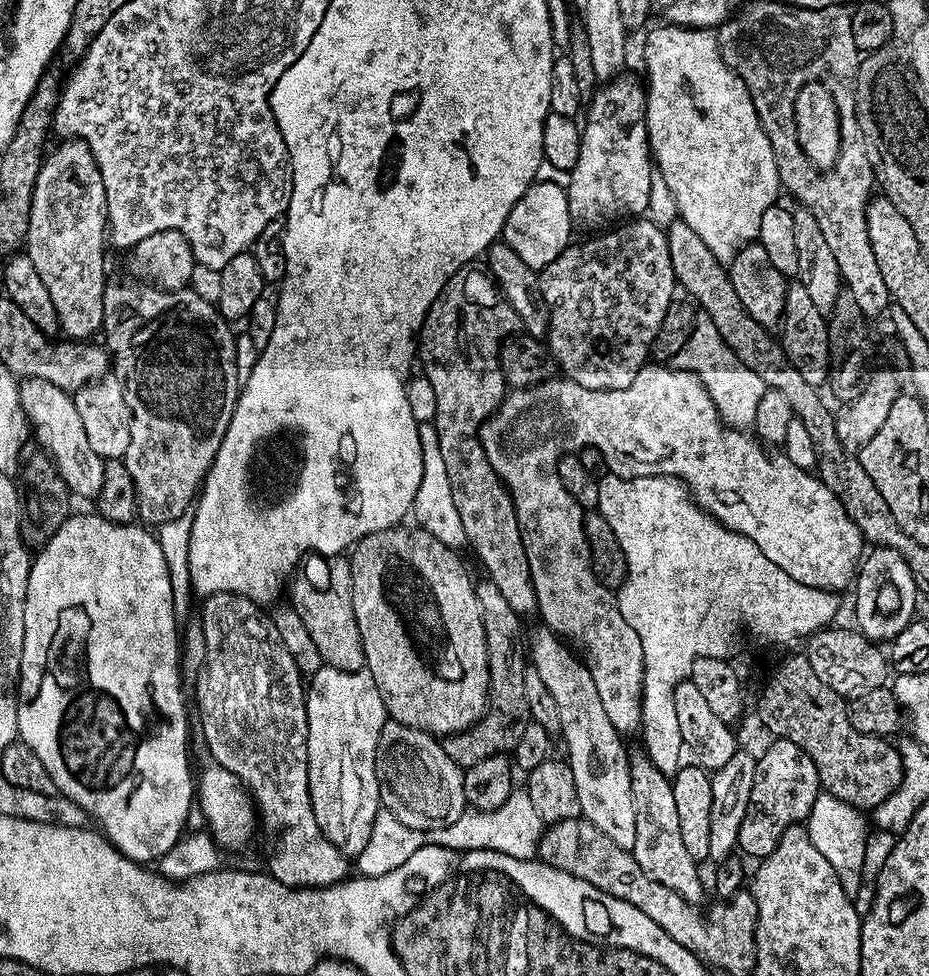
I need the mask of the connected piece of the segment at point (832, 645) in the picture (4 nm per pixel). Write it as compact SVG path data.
M836 627L820 629L807 637L804 655L813 667L814 674L826 686L830 686L839 696L845 698L883 687L887 683L886 676L889 677L890 674L890 662L885 651L883 654L879 645L865 639L858 630Z

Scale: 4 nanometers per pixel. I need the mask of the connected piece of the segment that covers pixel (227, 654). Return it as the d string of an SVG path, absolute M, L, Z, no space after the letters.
M219 592L207 597L203 604L198 623L206 636L208 664L207 671L200 676L194 707L200 711L200 732L212 755L209 757L239 778L255 801L258 824L265 832L268 875L291 888L324 888L327 884L338 884L349 875L350 860L321 834L314 818L308 789L308 715L302 674L298 666L294 666L294 658L290 658L290 650L286 650L276 625L267 615L263 616L260 613L263 611L247 596Z

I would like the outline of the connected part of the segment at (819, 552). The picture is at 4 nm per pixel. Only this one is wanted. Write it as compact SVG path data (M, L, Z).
M649 362L636 375L634 382L630 382L630 386L626 386L622 390L586 390L586 386L578 386L578 382L573 380L553 378L544 380L541 384L535 384L529 388L518 388L509 391L507 394L509 396L505 400L503 397L497 403L495 412L480 427L480 441L484 447L486 458L490 458L490 466L494 466L498 478L508 487L508 491L512 494L514 510L518 514L518 526L520 527L522 542L524 543L524 550L528 559L530 574L532 575L538 616L544 619L541 621L551 628L561 640L567 642L575 649L580 659L583 660L586 667L590 670L590 678L594 678L594 686L598 689L598 699L602 702L602 710L606 710L606 718L610 718L610 726L614 726L616 732L621 734L632 732L632 734L636 734L640 730L642 720L642 706L640 703L642 702L642 686L644 685L642 642L638 642L638 634L634 634L634 626L630 626L630 622L626 622L626 618L622 618L620 608L616 604L615 595L609 588L602 586L602 582L598 582L598 578L594 578L592 561L588 558L588 543L585 542L583 535L568 536L568 512L564 509L566 493L562 482L558 478L558 470L556 469L558 462L565 454L576 454L581 448L592 445L605 455L605 460L613 476L625 476L626 478L638 478L639 476L678 477L686 485L692 499L695 500L699 508L703 508L708 515L713 516L719 524L726 526L731 532L742 534L745 540L754 542L754 546L758 546L758 550L762 550L762 554L766 554L766 558L770 558L770 562L774 562L774 566L786 570L786 574L790 574L790 578L794 578L794 582L802 582L802 586L819 588L822 592L839 593L841 591L840 588L846 587L847 584L849 587L855 581L861 559L866 552L866 541L863 534L858 530L858 526L854 526L850 514L846 514L844 503L837 498L834 490L830 490L830 486L823 484L819 475L794 466L794 462L790 462L788 456L783 454L771 456L768 453L771 451L755 435L739 428L728 427L718 414L718 410L706 390L706 386L693 372L675 366L665 366L660 362Z

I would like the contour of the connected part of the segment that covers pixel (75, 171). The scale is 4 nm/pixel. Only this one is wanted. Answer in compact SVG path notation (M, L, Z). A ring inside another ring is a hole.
M64 138L59 141L60 145L56 149L49 151L45 155L38 174L36 175L36 185L32 191L32 205L30 205L30 214L28 215L28 234L26 237L26 255L30 262L34 262L34 270L38 270L38 278L46 282L46 290L50 290L50 299L54 302L54 310L60 319L60 332L65 337L71 338L76 342L84 342L101 331L103 326L103 294L106 287L104 280L104 240L106 244L106 233L108 226L108 207L106 206L106 186L102 186L102 174L98 170L98 162L94 162L94 154L85 140L79 138Z

